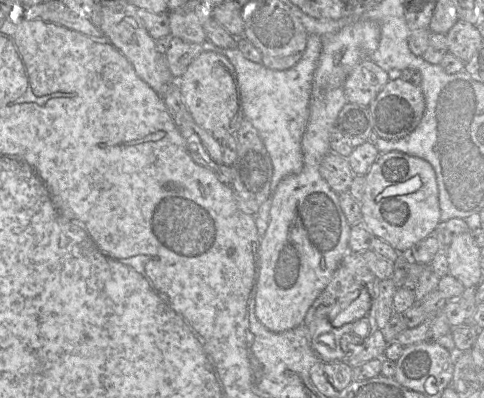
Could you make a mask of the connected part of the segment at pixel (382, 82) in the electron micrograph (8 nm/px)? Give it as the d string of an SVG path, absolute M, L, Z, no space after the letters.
M365 59L352 69L345 80L346 99L349 103L369 106L389 80L387 71Z

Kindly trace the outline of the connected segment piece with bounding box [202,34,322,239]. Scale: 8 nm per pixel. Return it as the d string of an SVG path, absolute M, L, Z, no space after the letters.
M310 34L302 57L293 67L286 70L273 70L264 66L262 62L250 61L236 46L221 48L208 40L202 46L203 51L220 53L233 64L238 76L244 119L257 129L272 160L270 195L255 214L255 223L261 239L269 224L272 199L278 184L284 178L301 172L304 165L302 138L310 115L310 97L314 72L322 52L322 37Z

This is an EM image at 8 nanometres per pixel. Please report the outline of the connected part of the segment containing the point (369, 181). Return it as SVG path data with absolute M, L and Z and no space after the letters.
M401 151L380 153L365 175L365 180L364 196L360 203L361 221L377 238L389 243L399 253L411 250L416 243L432 235L441 222L436 173L426 160Z

